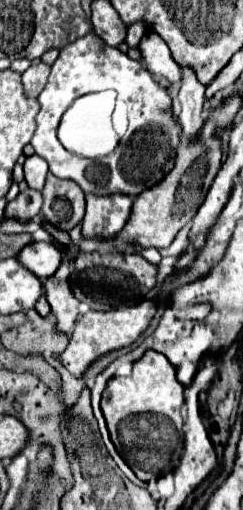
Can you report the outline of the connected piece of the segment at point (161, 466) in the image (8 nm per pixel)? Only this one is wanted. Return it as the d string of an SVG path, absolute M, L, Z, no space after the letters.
M146 350L142 358L134 362L134 370L130 376L114 376L108 380L104 394L102 394L102 414L106 418L110 438L116 444L120 456L128 462L128 466L134 470L134 474L148 482L160 478L164 472L172 466L172 452L178 448L182 440L182 414L180 408L184 404L184 386L176 380L176 370L168 362L168 358L160 352Z

